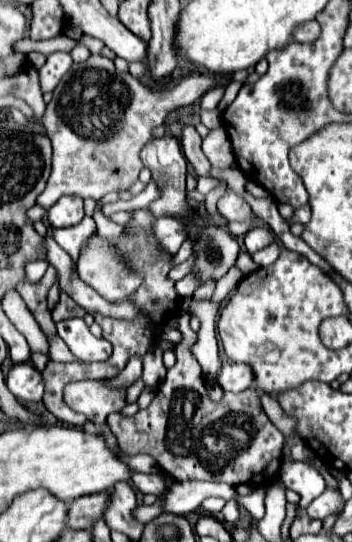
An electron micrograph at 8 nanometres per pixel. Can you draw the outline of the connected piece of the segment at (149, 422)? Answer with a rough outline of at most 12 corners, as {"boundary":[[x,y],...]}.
{"boundary":[[184,335],[152,403],[108,415],[174,481],[268,485],[284,435],[254,387],[208,397]]}

